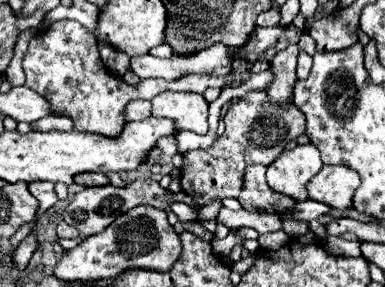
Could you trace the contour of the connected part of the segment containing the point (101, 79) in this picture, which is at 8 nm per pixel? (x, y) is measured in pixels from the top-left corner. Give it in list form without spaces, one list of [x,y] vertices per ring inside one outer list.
[[[57,20],[43,36],[33,36],[29,48],[23,56],[23,72],[25,72],[25,86],[41,94],[49,104],[55,108],[57,116],[69,116],[77,132],[93,132],[107,138],[117,138],[125,126],[123,110],[131,100],[137,98],[155,98],[161,92],[197,92],[203,94],[207,88],[227,88],[233,84],[233,76],[205,76],[205,74],[191,74],[183,76],[181,80],[141,80],[137,86],[129,86],[123,80],[115,80],[113,74],[105,68],[97,40],[89,34],[75,20]]]

